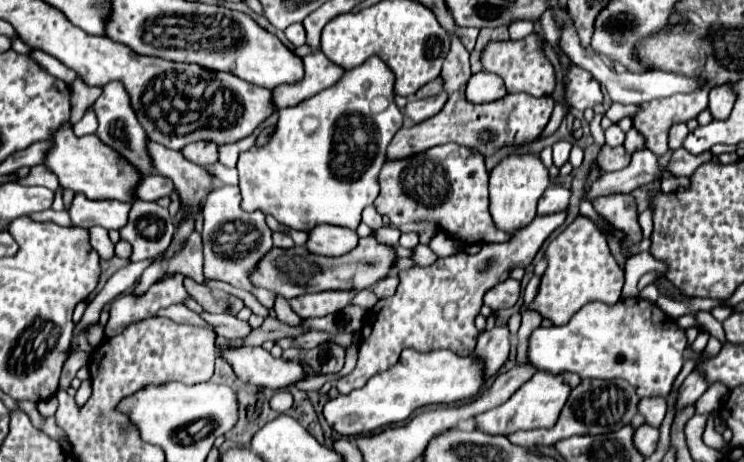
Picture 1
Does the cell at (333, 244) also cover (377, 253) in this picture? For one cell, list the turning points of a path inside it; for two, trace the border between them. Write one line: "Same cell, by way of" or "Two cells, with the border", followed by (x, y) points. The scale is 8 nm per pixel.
Two cells, with the border (305, 246), (310, 252), (313, 252), (314, 254), (336, 257), (342, 256), (342, 254), (350, 253), (358, 245), (359, 238)

